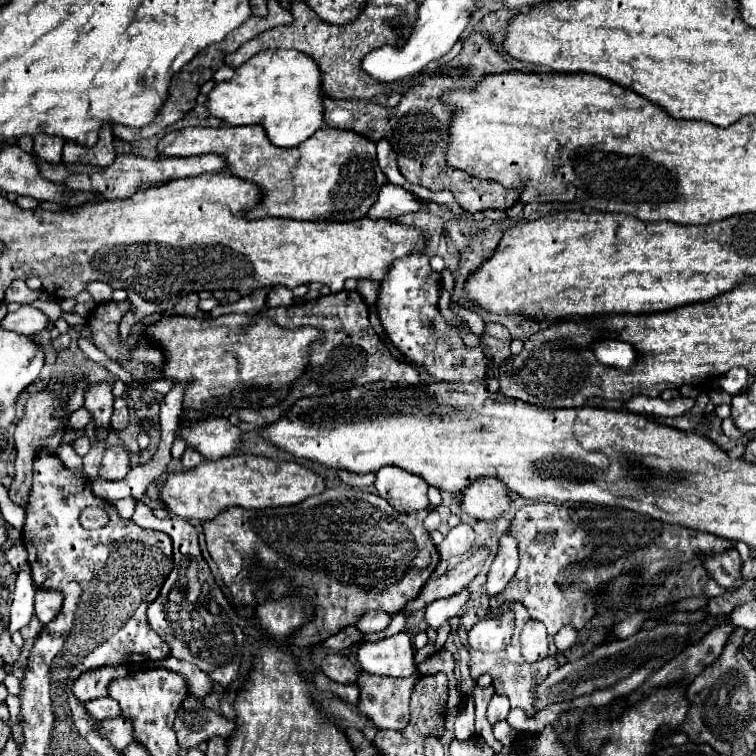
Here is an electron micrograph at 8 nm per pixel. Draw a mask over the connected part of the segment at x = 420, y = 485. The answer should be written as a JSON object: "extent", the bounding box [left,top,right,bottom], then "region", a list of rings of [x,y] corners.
{"extent":[374,467,428,513],"region":[[[384,467],[376,473],[374,487],[398,513],[414,513],[428,509],[428,483],[414,473],[396,467]]]}

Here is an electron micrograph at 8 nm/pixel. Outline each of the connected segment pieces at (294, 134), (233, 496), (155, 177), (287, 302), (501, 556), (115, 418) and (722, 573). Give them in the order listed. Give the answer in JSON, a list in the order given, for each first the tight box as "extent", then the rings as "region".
[{"extent":[208,49,326,147],"region":[[[294,49],[262,51],[248,63],[240,65],[230,81],[216,83],[216,87],[208,95],[208,109],[214,117],[220,117],[230,125],[262,125],[268,133],[268,139],[278,147],[296,147],[312,137],[318,129],[322,129],[324,97],[326,95],[320,85],[320,67],[316,67],[312,57]]]},{"extent":[160,455,326,519],"region":[[[228,455],[216,461],[202,461],[196,469],[168,471],[160,499],[170,513],[184,519],[214,519],[230,505],[244,509],[266,509],[296,505],[326,489],[322,477],[294,461],[276,461],[256,455]]]},{"extent":[64,155,226,199],"region":[[[116,155],[116,161],[92,175],[72,175],[64,185],[74,191],[94,191],[100,193],[102,199],[126,199],[134,195],[138,189],[148,189],[162,185],[166,181],[174,181],[180,177],[196,177],[204,173],[220,173],[226,169],[226,159],[220,155],[194,155],[194,157],[160,157],[146,159],[134,155]]]},{"extent":[267,285,308,308],"region":[[[276,285],[268,294],[267,304],[271,308],[290,306],[296,298],[304,297],[308,291],[308,285],[301,285],[294,290],[289,290],[283,285]]]},{"extent":[488,535,518,597],"region":[[[502,535],[500,543],[498,543],[498,555],[488,571],[488,595],[496,597],[506,585],[508,581],[514,577],[516,569],[518,569],[518,547],[516,547],[516,539],[512,539],[510,535]]]},{"extent":[112,397,128,431],"region":[[[116,397],[114,401],[114,415],[112,415],[112,431],[122,431],[128,425],[128,407],[122,397]]]},{"extent":[702,549,744,591],"region":[[[736,549],[726,551],[724,555],[714,555],[714,557],[702,557],[706,569],[714,577],[714,581],[726,589],[726,591],[736,591],[744,583],[742,575],[742,561]]]}]

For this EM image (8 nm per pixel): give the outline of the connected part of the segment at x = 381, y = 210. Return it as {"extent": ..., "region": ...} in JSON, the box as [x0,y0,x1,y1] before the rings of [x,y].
{"extent":[368,183,422,219],"region":[[[386,183],[384,189],[380,189],[380,197],[368,211],[368,217],[372,219],[398,219],[406,213],[416,213],[420,209],[422,201],[402,185]]]}

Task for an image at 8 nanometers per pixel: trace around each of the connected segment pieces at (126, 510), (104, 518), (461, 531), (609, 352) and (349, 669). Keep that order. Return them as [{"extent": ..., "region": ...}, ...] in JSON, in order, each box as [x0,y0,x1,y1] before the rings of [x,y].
[{"extent":[112,499,134,519],"region":[[[120,499],[120,501],[112,501],[112,507],[116,509],[116,513],[122,519],[130,519],[134,513],[134,501],[132,499]]]},{"extent":[79,506,109,530],"region":[[[90,506],[82,511],[79,521],[82,527],[91,530],[106,526],[109,517],[104,509]]]},{"extent":[438,525,474,561],"region":[[[458,525],[454,529],[450,529],[450,533],[446,535],[446,539],[438,545],[438,553],[440,557],[446,561],[454,555],[462,555],[466,551],[470,551],[474,543],[474,531],[470,525]]]},{"extent":[592,341,640,369],"region":[[[598,341],[596,345],[592,345],[592,351],[602,365],[614,365],[618,369],[632,369],[632,363],[640,359],[636,355],[636,349],[632,349],[632,345],[626,345],[624,341]]]},{"extent":[322,655,360,683],"region":[[[328,655],[324,657],[322,661],[322,671],[336,683],[358,683],[358,675],[360,675],[360,669],[350,663],[350,659],[346,657],[340,657],[340,655]]]}]

